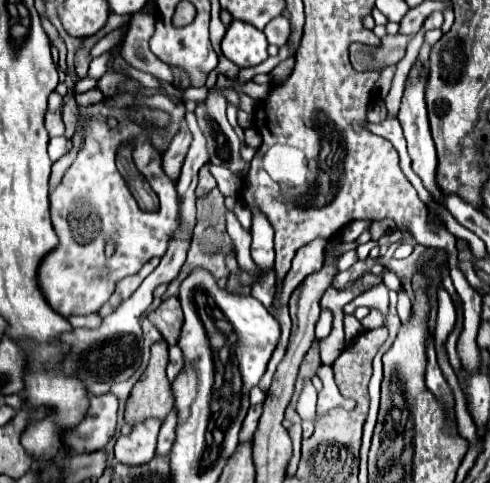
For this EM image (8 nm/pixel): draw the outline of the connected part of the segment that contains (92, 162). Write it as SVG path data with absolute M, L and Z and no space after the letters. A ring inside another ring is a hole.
M102 102L80 108L80 120L86 114L90 116L90 122L84 126L84 148L64 174L60 186L50 194L50 216L60 244L44 256L38 268L38 286L46 302L52 310L66 318L98 312L112 296L118 280L136 274L150 258L164 256L168 238L178 228L176 184L164 174L162 156L153 146L148 146L148 134L140 128L140 124L148 120L158 128L166 128L170 116L148 108L141 108L138 112L132 112L130 108L106 108ZM108 116L120 116L120 128L108 128ZM124 140L132 146L136 168L144 174L160 198L160 208L156 212L142 212L138 208L126 180L116 168L116 154ZM106 236L116 240L116 252L110 258L104 254Z

